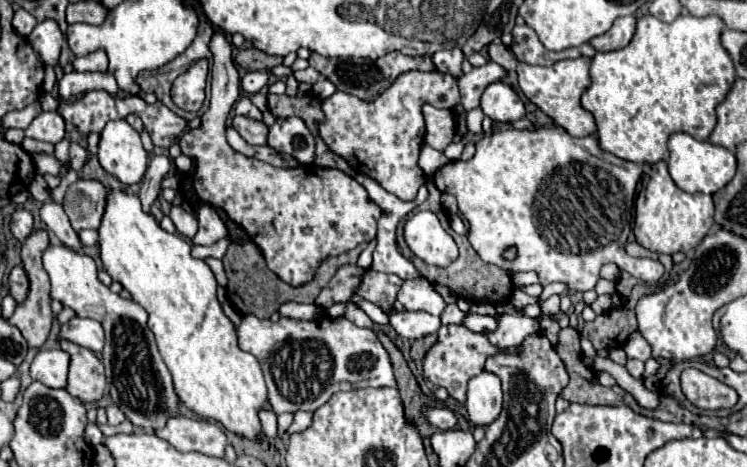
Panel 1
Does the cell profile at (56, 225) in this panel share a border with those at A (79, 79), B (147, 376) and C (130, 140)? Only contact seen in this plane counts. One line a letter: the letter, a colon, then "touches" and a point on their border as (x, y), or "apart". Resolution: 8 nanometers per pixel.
A: apart
B: touches (66, 246)
C: apart

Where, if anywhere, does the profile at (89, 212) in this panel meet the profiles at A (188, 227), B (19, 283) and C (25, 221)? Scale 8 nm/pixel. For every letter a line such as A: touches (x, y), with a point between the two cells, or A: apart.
A: apart
B: apart
C: apart

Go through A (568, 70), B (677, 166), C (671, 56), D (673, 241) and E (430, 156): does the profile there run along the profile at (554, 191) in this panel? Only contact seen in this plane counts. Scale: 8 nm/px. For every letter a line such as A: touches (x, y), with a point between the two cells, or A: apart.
A: touches (570, 134)
B: apart
C: touches (614, 154)
D: touches (633, 206)
E: touches (441, 167)

